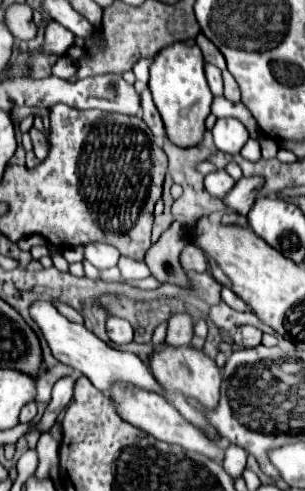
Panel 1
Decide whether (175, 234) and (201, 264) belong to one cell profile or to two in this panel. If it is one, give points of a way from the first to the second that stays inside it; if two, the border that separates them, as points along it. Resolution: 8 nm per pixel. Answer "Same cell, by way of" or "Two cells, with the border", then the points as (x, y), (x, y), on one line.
Two cells, with the border (186, 273), (184, 273), (184, 268), (181, 266), (179, 256), (181, 250), (183, 250), (183, 248), (188, 243), (191, 242)

